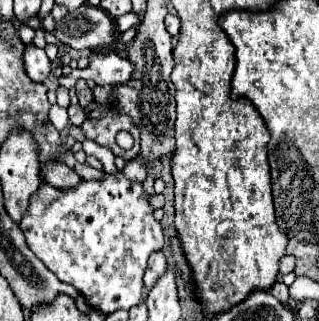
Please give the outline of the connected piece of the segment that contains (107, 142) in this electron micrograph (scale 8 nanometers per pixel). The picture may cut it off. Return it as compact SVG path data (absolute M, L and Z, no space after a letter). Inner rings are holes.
M109 111L105 117L93 121L93 119L85 119L85 123L81 125L83 133L87 139L103 145L103 147L109 147L117 157L123 157L125 161L131 161L139 155L139 129L129 121L129 117L121 115L121 113L115 113L115 111ZM119 131L129 131L135 139L135 145L133 149L125 151L121 149L117 143L115 143L115 135Z

